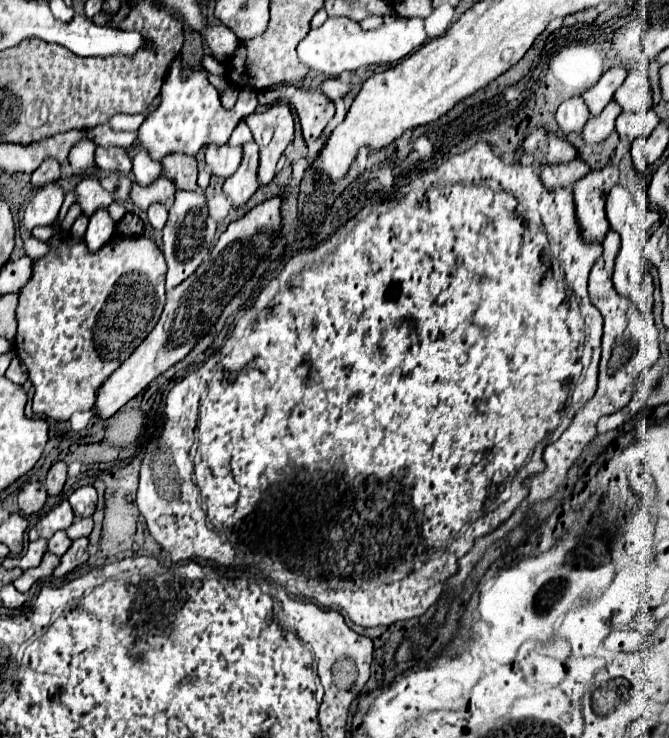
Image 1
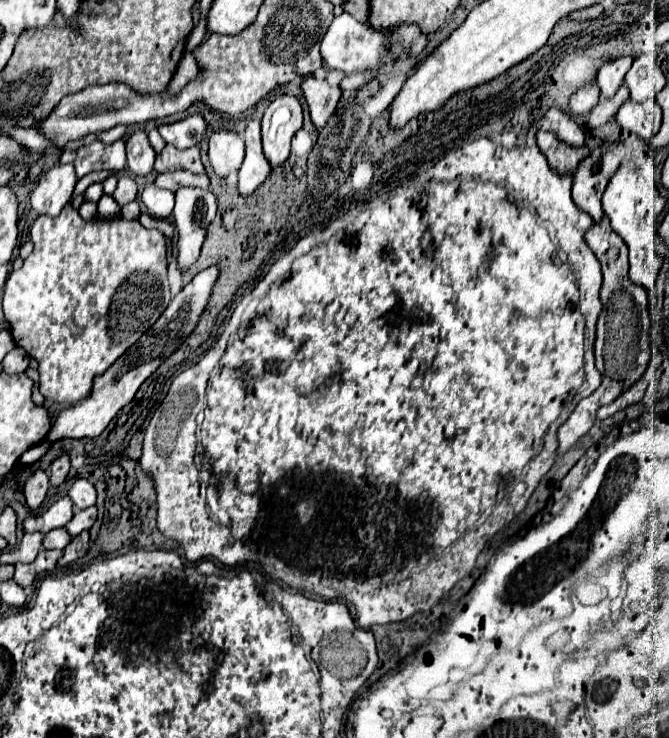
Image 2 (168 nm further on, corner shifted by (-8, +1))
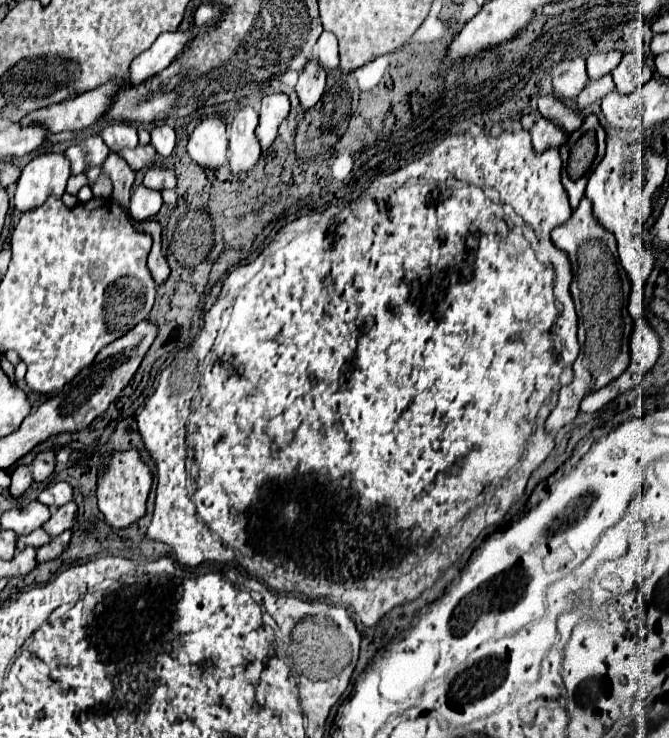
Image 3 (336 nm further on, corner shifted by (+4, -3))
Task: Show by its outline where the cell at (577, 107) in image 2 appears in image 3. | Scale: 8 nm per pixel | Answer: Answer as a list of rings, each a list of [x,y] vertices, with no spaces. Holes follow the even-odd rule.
[[[584,57],[562,59],[560,63],[554,63],[550,67],[550,75],[554,83],[554,95],[560,99],[574,99],[588,83],[586,59]]]

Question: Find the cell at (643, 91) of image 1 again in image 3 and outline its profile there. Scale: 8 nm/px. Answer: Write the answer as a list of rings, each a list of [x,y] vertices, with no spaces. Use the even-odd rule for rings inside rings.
[[[630,51],[630,53],[624,53],[620,65],[612,71],[612,77],[618,93],[628,95],[652,77],[652,69],[644,63],[640,51]]]

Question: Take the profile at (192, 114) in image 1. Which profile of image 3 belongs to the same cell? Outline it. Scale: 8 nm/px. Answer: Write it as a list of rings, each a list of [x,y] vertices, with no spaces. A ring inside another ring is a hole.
[[[160,124],[152,129],[152,145],[158,151],[158,155],[168,157],[174,151],[176,145],[176,133],[168,124]]]

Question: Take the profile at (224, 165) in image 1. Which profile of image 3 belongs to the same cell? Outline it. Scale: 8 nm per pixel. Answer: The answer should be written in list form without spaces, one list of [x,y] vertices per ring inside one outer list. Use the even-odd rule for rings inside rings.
[[[204,117],[188,137],[188,155],[202,167],[222,167],[228,151],[226,125],[220,117]]]

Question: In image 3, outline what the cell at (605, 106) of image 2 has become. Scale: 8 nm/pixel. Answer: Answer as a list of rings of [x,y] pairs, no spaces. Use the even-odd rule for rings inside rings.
[[[602,75],[602,77],[596,79],[596,81],[588,81],[588,87],[584,87],[584,91],[576,97],[578,107],[586,107],[586,105],[590,105],[590,103],[602,101],[602,97],[604,97],[606,93],[610,93],[612,89],[614,89],[612,75]]]

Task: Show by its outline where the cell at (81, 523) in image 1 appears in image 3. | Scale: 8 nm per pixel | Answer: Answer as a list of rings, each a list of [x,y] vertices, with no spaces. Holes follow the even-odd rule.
[[[74,501],[66,503],[66,505],[58,507],[58,509],[54,509],[52,515],[50,515],[50,519],[44,523],[42,529],[46,529],[46,533],[48,533],[50,537],[56,537],[56,535],[60,535],[62,531],[72,529],[74,519],[76,519],[76,511],[78,511],[78,507],[76,507]]]

